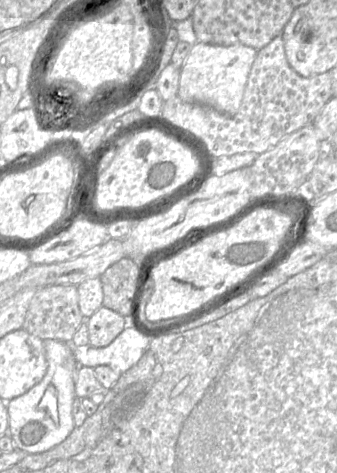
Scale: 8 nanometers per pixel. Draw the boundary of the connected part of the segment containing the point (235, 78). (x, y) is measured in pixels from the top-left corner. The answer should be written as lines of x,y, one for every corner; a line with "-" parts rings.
192,45
180,68
178,96
187,103
209,106
223,114
235,115
242,103
245,87
258,50
242,45

